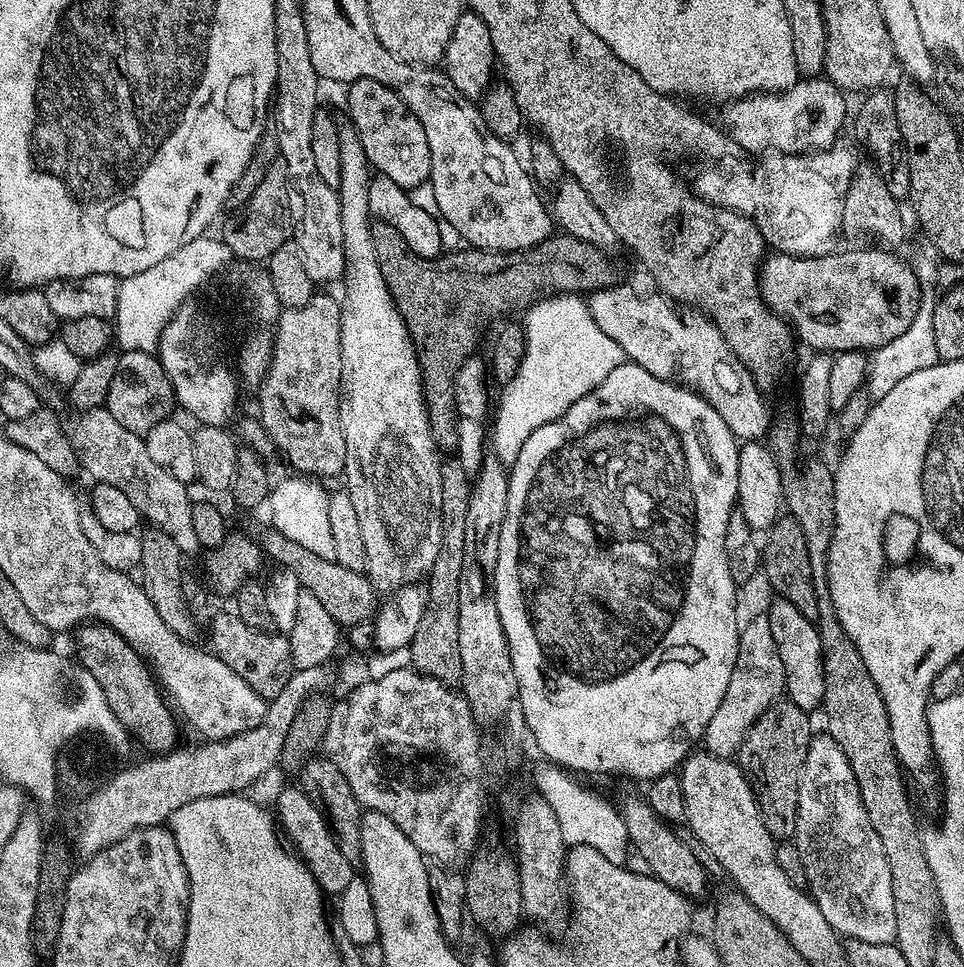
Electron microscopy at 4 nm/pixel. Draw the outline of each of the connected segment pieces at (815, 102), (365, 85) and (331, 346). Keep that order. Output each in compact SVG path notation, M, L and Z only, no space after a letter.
M800 78L787 92L757 92L751 96L741 96L727 105L724 112L724 124L727 135L732 137L741 149L759 153L761 150L774 152L811 152L832 147L837 143L840 127L844 124L844 115L848 112L845 93L832 85L827 78Z
M358 78L347 85L348 112L352 115L351 127L356 129L362 142L362 150L366 154L369 165L379 175L394 178L398 186L409 190L416 187L416 160L428 159L428 143L426 130L414 118L412 111L398 98L393 88L387 88L382 82L374 82L374 78Z
M313 294L306 306L285 308L276 320L272 367L259 385L260 425L268 431L268 436L277 449L284 451L284 456L300 474L311 474L316 478L343 473L346 462L346 438L342 434L340 405L342 393L342 350L340 349L340 306L341 301L332 296Z

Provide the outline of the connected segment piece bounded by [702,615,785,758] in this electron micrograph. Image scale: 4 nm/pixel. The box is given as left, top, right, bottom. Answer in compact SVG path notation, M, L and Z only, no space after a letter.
M765 615L740 630L738 658L730 674L730 686L726 686L726 694L722 694L722 702L718 702L718 710L714 710L714 718L710 718L710 726L706 726L703 747L711 756L735 757L750 726L758 722L758 718L775 700L781 699L784 691L782 658L778 658L778 646L774 646L774 634L770 634L770 622Z

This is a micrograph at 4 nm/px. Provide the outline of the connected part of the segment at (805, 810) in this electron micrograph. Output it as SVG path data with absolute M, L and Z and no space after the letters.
M827 734L817 735L806 754L798 782L798 818L794 843L800 851L808 875L808 888L813 900L822 910L826 922L849 941L861 940L867 944L892 944L896 939L894 926L894 886L890 886L890 862L882 850L882 838L866 814L854 770L836 740Z

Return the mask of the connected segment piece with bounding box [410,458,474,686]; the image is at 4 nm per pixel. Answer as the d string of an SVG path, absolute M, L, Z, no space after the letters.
M458 458L441 463L442 474L442 542L438 558L426 577L428 601L425 614L411 640L411 667L423 676L441 680L449 686L459 685L462 678L462 654L458 654L458 586L462 578L462 554L466 542L466 510L470 510L473 481Z

